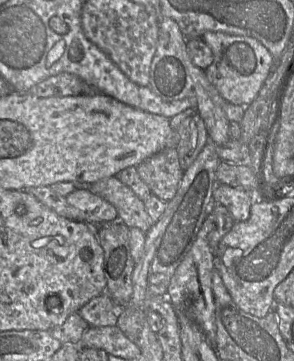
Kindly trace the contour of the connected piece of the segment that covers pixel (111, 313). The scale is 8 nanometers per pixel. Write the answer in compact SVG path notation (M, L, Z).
M105 292L91 299L79 313L90 327L117 326L120 306Z

